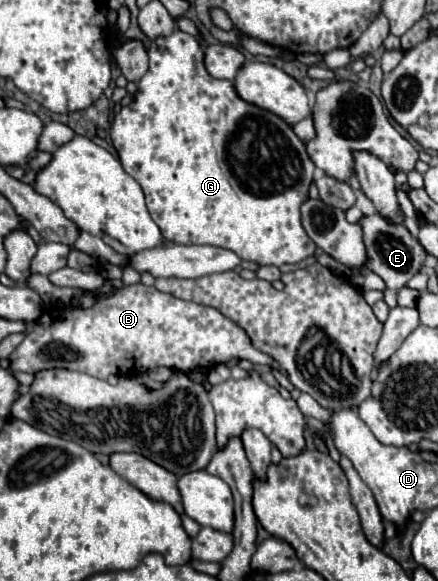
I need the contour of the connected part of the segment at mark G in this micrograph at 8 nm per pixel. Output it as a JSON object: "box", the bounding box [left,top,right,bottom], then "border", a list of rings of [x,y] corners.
{"box":[110,30,316,266],"border":[[[174,30],[168,38],[156,38],[154,42],[150,42],[148,54],[150,54],[150,70],[138,82],[138,92],[134,96],[134,102],[130,106],[124,106],[114,116],[110,136],[112,136],[112,144],[118,152],[122,168],[142,186],[146,202],[148,202],[148,212],[150,212],[152,220],[156,222],[156,226],[160,228],[164,240],[176,242],[176,244],[210,244],[210,246],[226,248],[226,250],[232,250],[234,254],[238,254],[242,260],[252,260],[252,262],[258,262],[260,266],[262,264],[272,264],[272,266],[296,264],[296,262],[312,256],[316,250],[316,244],[308,238],[308,234],[304,232],[304,228],[300,224],[300,204],[308,198],[308,186],[312,182],[312,174],[314,174],[316,166],[308,158],[304,142],[298,140],[296,134],[292,132],[292,126],[286,124],[276,114],[244,102],[236,94],[230,80],[212,78],[204,68],[204,62],[202,62],[204,52],[194,36]]]}

